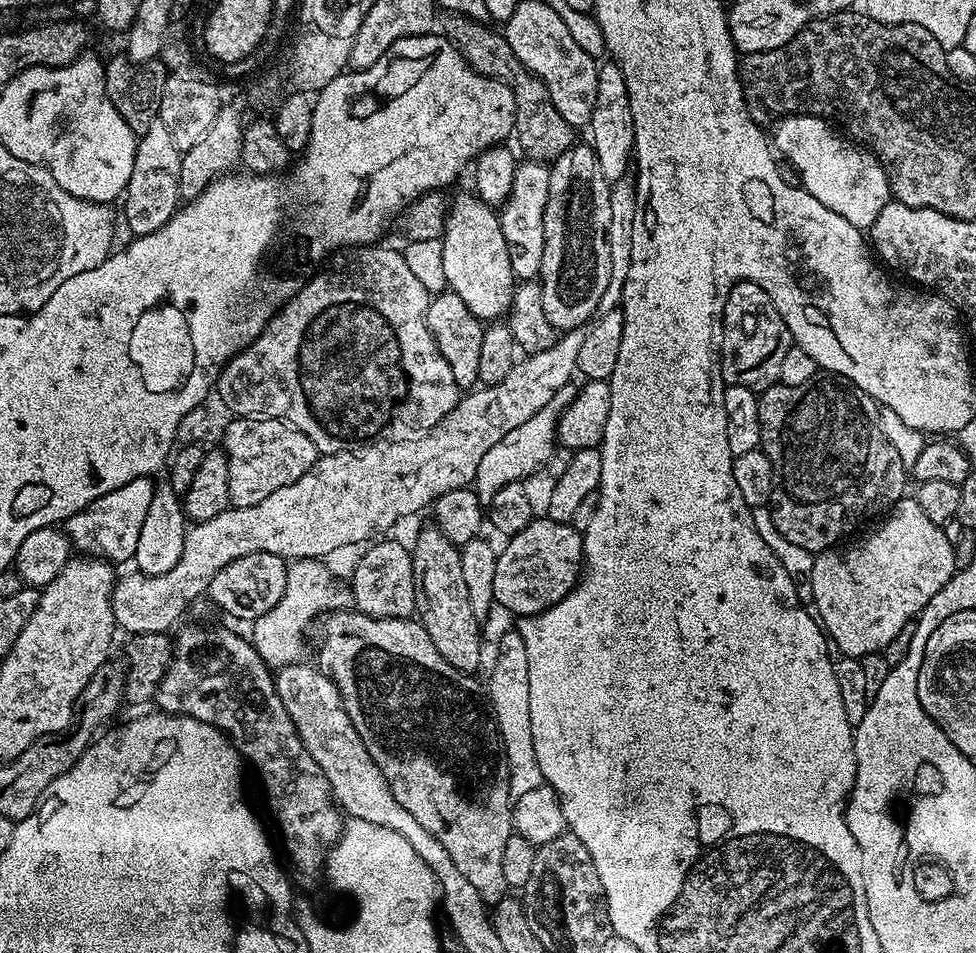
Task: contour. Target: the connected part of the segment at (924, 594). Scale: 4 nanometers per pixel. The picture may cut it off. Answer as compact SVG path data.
M916 499L900 500L880 522L865 540L858 541L853 548L833 546L819 553L812 562L810 581L812 600L816 603L815 615L829 641L835 647L837 644L848 658L865 658L879 648L880 651L887 649L889 642L919 617L930 598L934 598L934 594L938 594L938 590L942 590L942 586L946 586L946 582L957 573L953 541L950 536L948 540L941 525L926 518L926 510L922 510Z

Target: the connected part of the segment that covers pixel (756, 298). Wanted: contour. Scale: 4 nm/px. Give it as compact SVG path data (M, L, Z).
M753 279L739 280L728 291L724 303L724 337L720 339L720 376L725 385L746 386L753 390L763 390L780 379L782 361L786 350L794 347L794 341L782 314L778 314L773 293L763 283Z

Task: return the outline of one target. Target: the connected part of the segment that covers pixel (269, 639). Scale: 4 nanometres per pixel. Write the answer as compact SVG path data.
M323 559L293 560L288 564L286 574L286 590L278 602L257 620L251 621L250 639L256 651L261 654L268 652L289 652L289 657L296 658L300 652L300 639L304 631L312 624L312 619L323 617L329 610L340 610L349 603L350 596L347 591L340 589L338 581L332 577L332 572L327 568Z

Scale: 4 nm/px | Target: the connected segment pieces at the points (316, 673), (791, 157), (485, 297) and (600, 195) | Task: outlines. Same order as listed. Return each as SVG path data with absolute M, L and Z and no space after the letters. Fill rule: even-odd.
M300 662L288 663L292 664L286 665L274 676L278 698L282 698L282 706L286 706L286 714L290 714L290 722L294 724L298 738L302 738L302 746L308 751L308 756L318 762L318 770L322 770L331 786L337 805L344 810L395 809L394 794L390 794L374 758L370 758L366 746L362 746L362 740L354 730L354 722L350 722L350 714L346 714L338 686L331 676L319 667L296 664Z
M789 114L777 124L780 125L776 128L776 140L774 136L775 151L796 167L802 187L818 198L822 206L834 210L834 214L842 214L842 218L846 218L846 222L855 228L871 229L880 211L890 203L884 165L871 151L855 143L847 144L838 133L832 132L833 125L827 119L807 114Z
M471 191L460 192L456 197L450 200L450 209L447 211L447 228L442 237L442 267L445 270L445 282L451 291L458 294L458 298L462 298L462 302L466 302L466 306L470 306L470 310L482 322L496 322L507 313L509 306L512 305L512 293L514 291L514 277L512 275L512 267L510 266L510 250L506 250L506 238L502 238L502 226L500 225L500 217L494 211L493 205L483 204L480 197Z
M580 142L573 143L572 147L567 148L557 160L551 161L550 164L550 198L546 198L546 218L544 219L544 249L542 250L542 266L538 283L540 293L542 294L542 310L546 312L546 318L557 330L571 330L573 328L584 328L597 315L602 300L602 294L606 292L606 282L610 282L610 246L608 245L608 227L612 217L612 201L614 192L611 192L610 182L602 174L598 166L596 151L592 148L591 143Z

